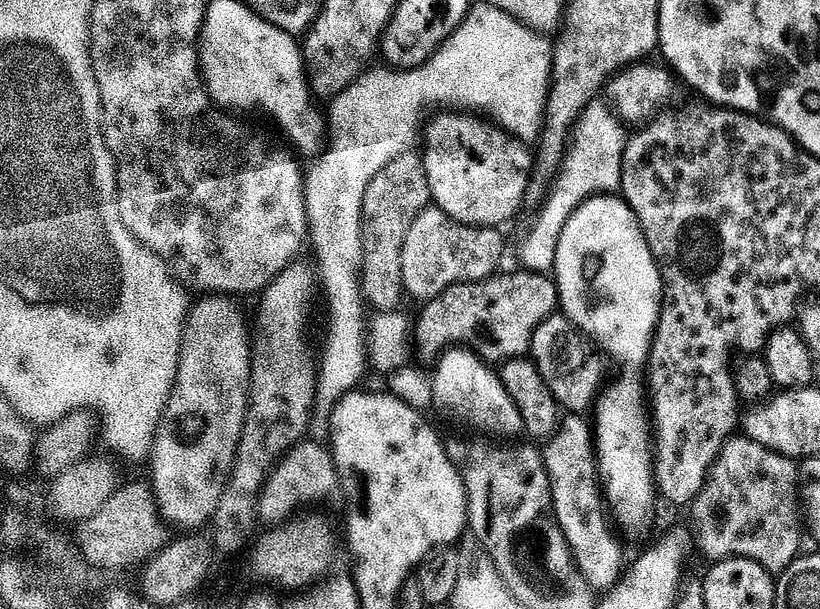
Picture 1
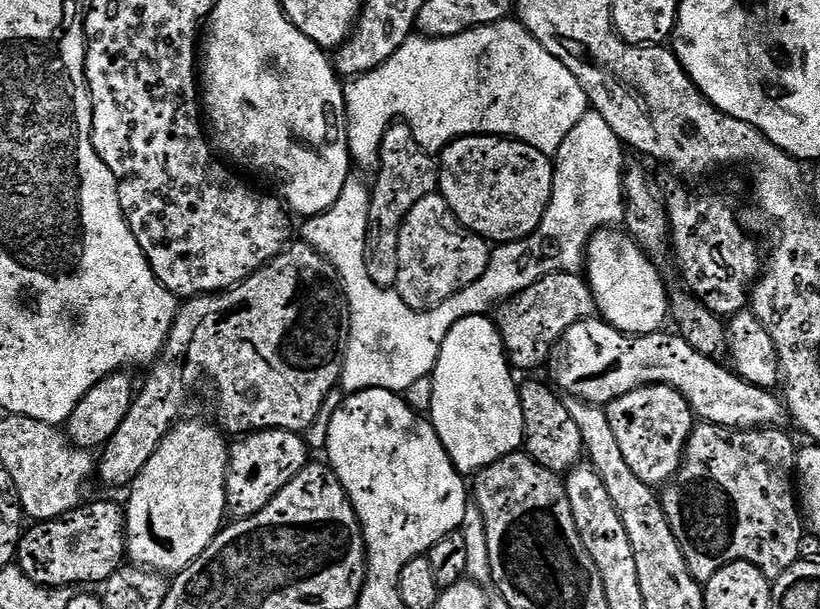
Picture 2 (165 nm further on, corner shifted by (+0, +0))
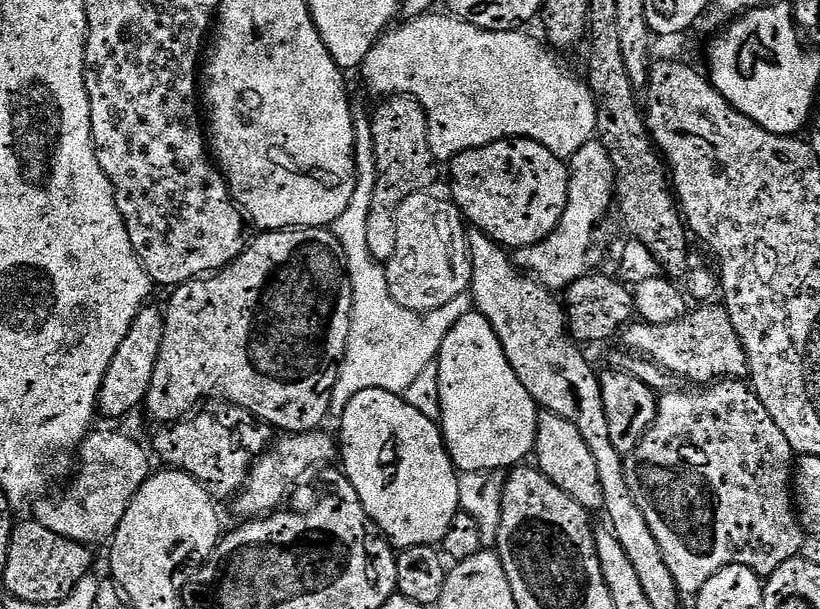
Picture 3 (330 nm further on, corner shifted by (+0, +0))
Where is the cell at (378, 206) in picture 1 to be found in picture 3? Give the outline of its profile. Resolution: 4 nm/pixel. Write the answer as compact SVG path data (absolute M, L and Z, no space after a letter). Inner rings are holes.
M380 102L372 116L372 140L376 143L377 181L367 223L367 243L373 259L386 262L398 246L398 206L419 192L429 191L436 180L438 161L428 141L428 115L415 102Z

